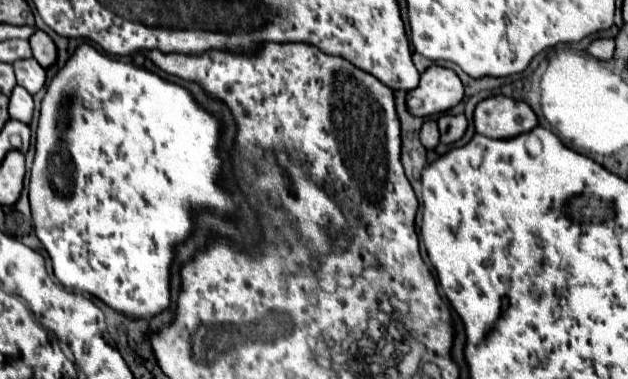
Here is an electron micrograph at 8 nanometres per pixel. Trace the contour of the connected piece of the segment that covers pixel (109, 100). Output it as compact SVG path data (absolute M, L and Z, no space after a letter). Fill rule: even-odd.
M87 43L77 47L77 51L71 55L71 59L65 63L65 67L53 77L53 81L49 83L47 93L43 97L41 117L39 117L39 127L37 127L35 161L31 167L31 183L29 183L32 226L39 241L47 249L51 263L53 263L53 273L63 283L63 287L73 289L73 291L81 291L81 293L89 293L93 297L105 301L109 307L117 309L119 313L123 313L127 317L135 317L135 319L149 319L157 311L169 307L169 279L173 245L187 239L189 231L193 229L191 219L189 219L189 209L207 207L207 209L219 211L223 215L235 211L235 203L233 203L231 195L225 193L217 185L217 177L221 173L221 157L217 153L217 145L219 145L219 121L215 117L211 117L207 111L201 111L195 105L195 101L191 99L191 93L187 89L183 89L177 83L169 83L155 73L149 73L149 71L139 69L135 65L117 61ZM175 123L185 129L169 129ZM139 167L141 169L151 167L151 175L131 175L131 171L135 171Z

